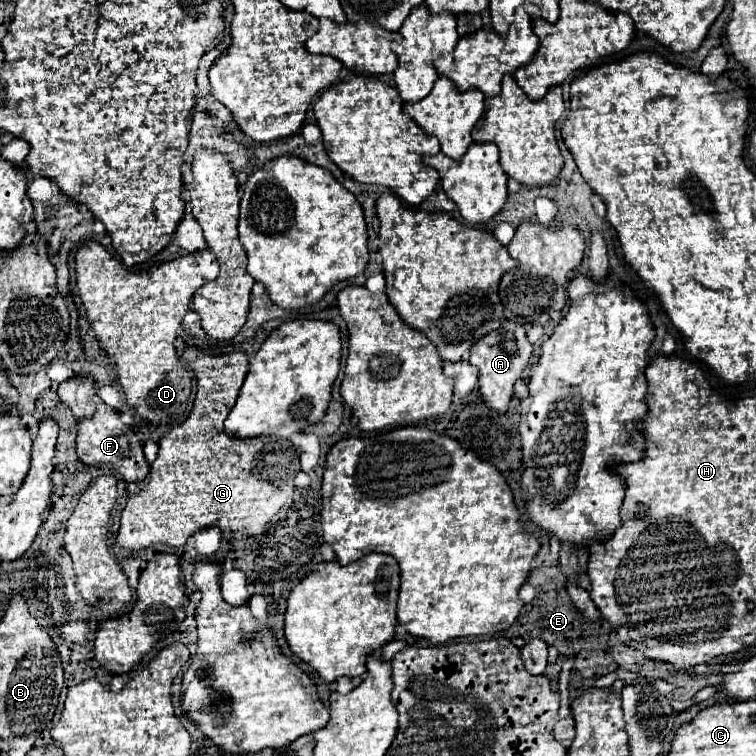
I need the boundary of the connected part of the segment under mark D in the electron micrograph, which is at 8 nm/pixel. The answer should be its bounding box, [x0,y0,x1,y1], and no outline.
[76,241,218,427]

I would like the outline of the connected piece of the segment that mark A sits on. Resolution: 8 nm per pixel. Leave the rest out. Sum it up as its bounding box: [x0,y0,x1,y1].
[468,321,532,413]

